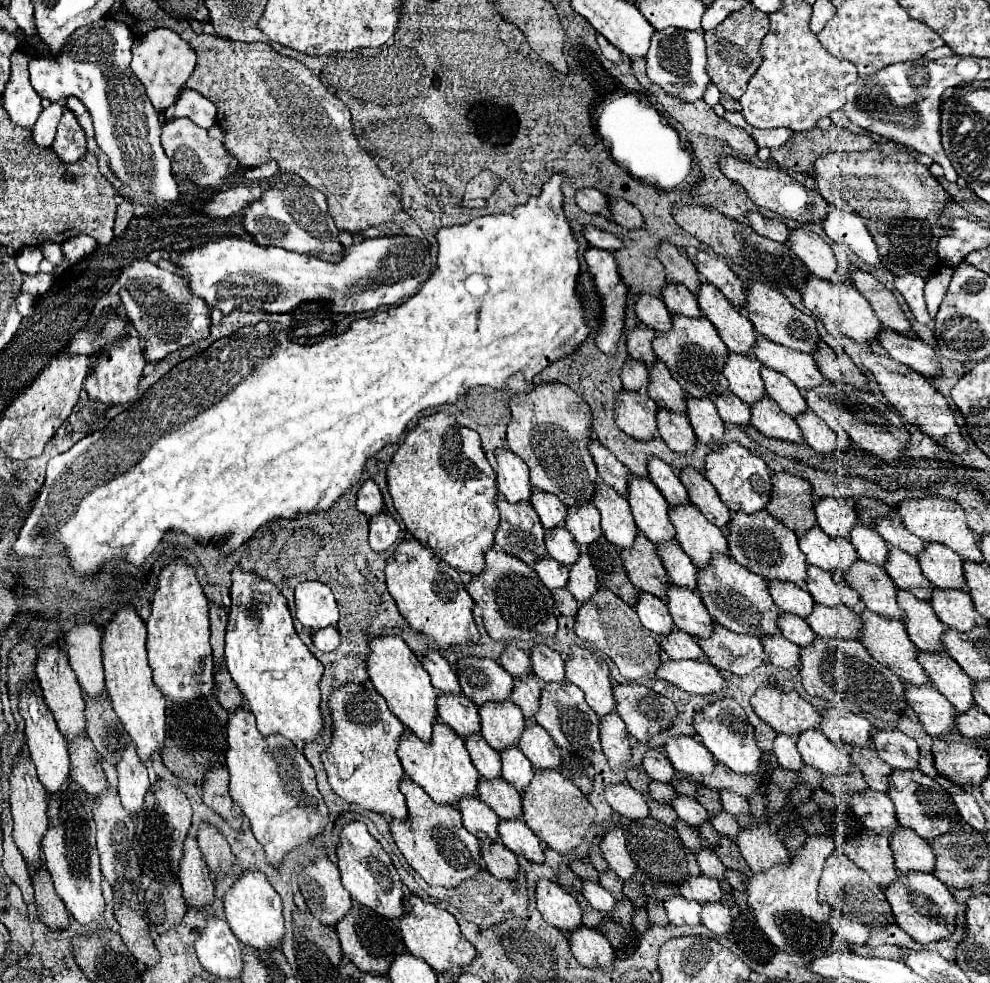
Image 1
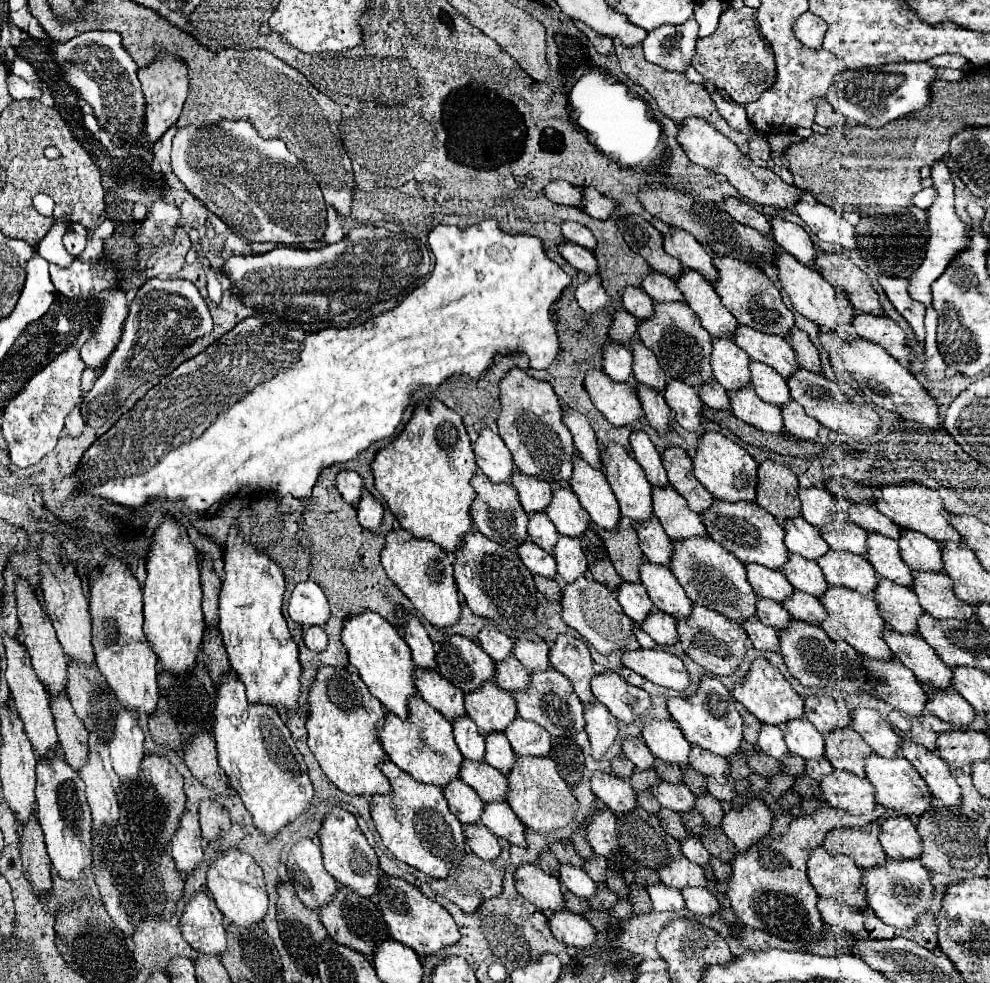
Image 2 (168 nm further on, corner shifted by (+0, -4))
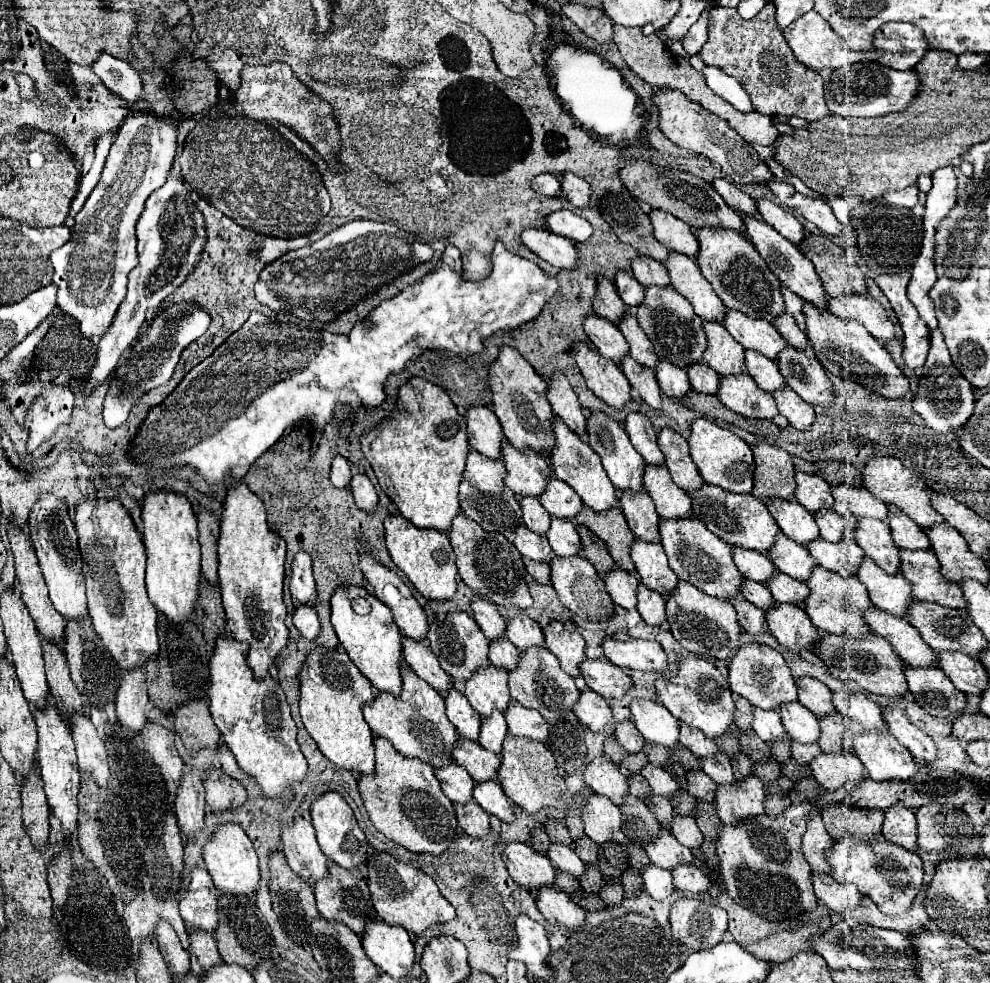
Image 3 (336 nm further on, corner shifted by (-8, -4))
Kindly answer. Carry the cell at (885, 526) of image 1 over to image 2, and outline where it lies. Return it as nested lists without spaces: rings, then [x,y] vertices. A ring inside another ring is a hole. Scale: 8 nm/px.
[[[850,504],[848,506],[848,516],[854,524],[868,532],[880,532],[888,538],[898,540],[900,538],[900,528],[884,514],[880,514],[874,506],[870,504]]]

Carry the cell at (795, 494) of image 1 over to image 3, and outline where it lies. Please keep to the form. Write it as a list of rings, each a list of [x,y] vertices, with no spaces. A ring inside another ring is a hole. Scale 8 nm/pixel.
[[[754,444],[752,450],[756,464],[752,494],[760,500],[792,500],[796,492],[792,456],[770,444]]]

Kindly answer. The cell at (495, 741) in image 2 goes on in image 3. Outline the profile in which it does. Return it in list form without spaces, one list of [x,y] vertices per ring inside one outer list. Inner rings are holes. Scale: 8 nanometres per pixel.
[[[492,714],[492,718],[482,718],[482,728],[480,728],[482,748],[502,756],[502,742],[506,734],[508,734],[508,726],[504,714]]]

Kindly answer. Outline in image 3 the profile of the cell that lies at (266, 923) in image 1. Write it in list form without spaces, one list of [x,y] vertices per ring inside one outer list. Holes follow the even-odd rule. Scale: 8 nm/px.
[[[222,824],[216,828],[212,840],[204,846],[204,862],[214,880],[214,886],[222,894],[232,896],[256,896],[260,888],[260,868],[256,850],[246,836],[246,832],[238,824]]]

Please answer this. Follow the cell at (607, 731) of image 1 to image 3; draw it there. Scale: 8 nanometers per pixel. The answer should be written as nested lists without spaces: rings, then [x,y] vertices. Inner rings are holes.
[[[592,690],[580,694],[580,702],[576,704],[576,716],[592,732],[602,732],[612,722],[612,710],[608,702]]]

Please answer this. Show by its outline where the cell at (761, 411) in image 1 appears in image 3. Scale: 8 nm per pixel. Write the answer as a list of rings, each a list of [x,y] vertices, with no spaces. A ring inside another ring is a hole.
[[[746,372],[738,376],[720,378],[720,390],[718,398],[724,406],[734,410],[736,414],[758,418],[758,420],[772,420],[778,416],[778,408],[774,402],[774,396],[768,392],[762,392],[754,378]]]

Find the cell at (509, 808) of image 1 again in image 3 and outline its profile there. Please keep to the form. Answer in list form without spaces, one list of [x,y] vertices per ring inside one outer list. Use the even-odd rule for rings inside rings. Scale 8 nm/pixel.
[[[458,738],[458,746],[454,750],[454,762],[464,766],[468,774],[476,782],[496,782],[500,758],[496,754],[488,754],[480,744]]]

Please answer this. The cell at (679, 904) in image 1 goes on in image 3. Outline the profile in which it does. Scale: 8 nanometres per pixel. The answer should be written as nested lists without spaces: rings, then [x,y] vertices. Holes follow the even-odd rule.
[[[648,866],[642,872],[644,878],[644,888],[654,900],[666,900],[674,894],[674,884],[672,884],[672,872],[670,870],[660,870],[656,866]]]

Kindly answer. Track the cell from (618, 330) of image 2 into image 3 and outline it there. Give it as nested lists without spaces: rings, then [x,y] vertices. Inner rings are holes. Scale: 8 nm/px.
[[[600,278],[600,290],[596,294],[596,314],[612,324],[620,324],[620,320],[628,314],[628,306],[624,304],[624,300],[620,300],[616,288],[612,282],[604,282],[604,278]]]

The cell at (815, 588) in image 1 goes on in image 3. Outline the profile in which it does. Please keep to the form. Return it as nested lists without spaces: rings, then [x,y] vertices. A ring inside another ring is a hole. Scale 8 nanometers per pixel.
[[[784,534],[776,536],[776,546],[768,552],[768,556],[780,572],[800,582],[806,582],[812,576],[812,570],[818,566],[812,554],[804,546],[798,546]]]

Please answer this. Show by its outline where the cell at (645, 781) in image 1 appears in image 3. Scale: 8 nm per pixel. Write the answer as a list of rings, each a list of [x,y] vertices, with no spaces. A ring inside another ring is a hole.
[[[608,738],[608,740],[604,742],[604,752],[612,758],[612,762],[614,762],[616,766],[620,766],[622,760],[628,756],[628,752],[618,744],[616,738]]]

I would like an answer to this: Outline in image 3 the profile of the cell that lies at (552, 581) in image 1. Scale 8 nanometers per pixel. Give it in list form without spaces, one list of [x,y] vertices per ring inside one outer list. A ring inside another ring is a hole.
[[[520,526],[514,532],[514,546],[518,548],[518,552],[524,558],[536,560],[536,562],[550,562],[552,560],[552,548],[548,544],[546,538],[540,538],[538,534],[532,534],[532,530],[528,530],[526,526]]]

